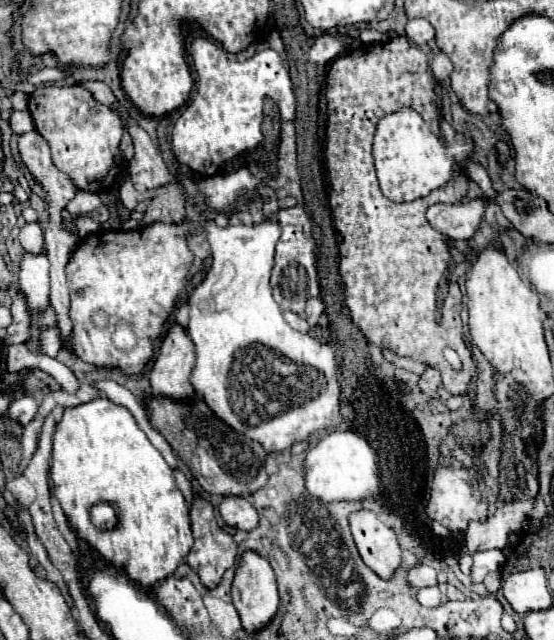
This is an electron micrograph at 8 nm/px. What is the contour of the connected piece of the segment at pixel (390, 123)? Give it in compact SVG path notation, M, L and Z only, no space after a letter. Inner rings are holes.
M404 106L378 120L372 140L372 156L384 196L392 202L410 202L444 186L456 174L468 178L464 162L474 156L474 142L470 136L456 132L446 120L440 122L440 136L436 138L424 124L422 116L414 108Z

